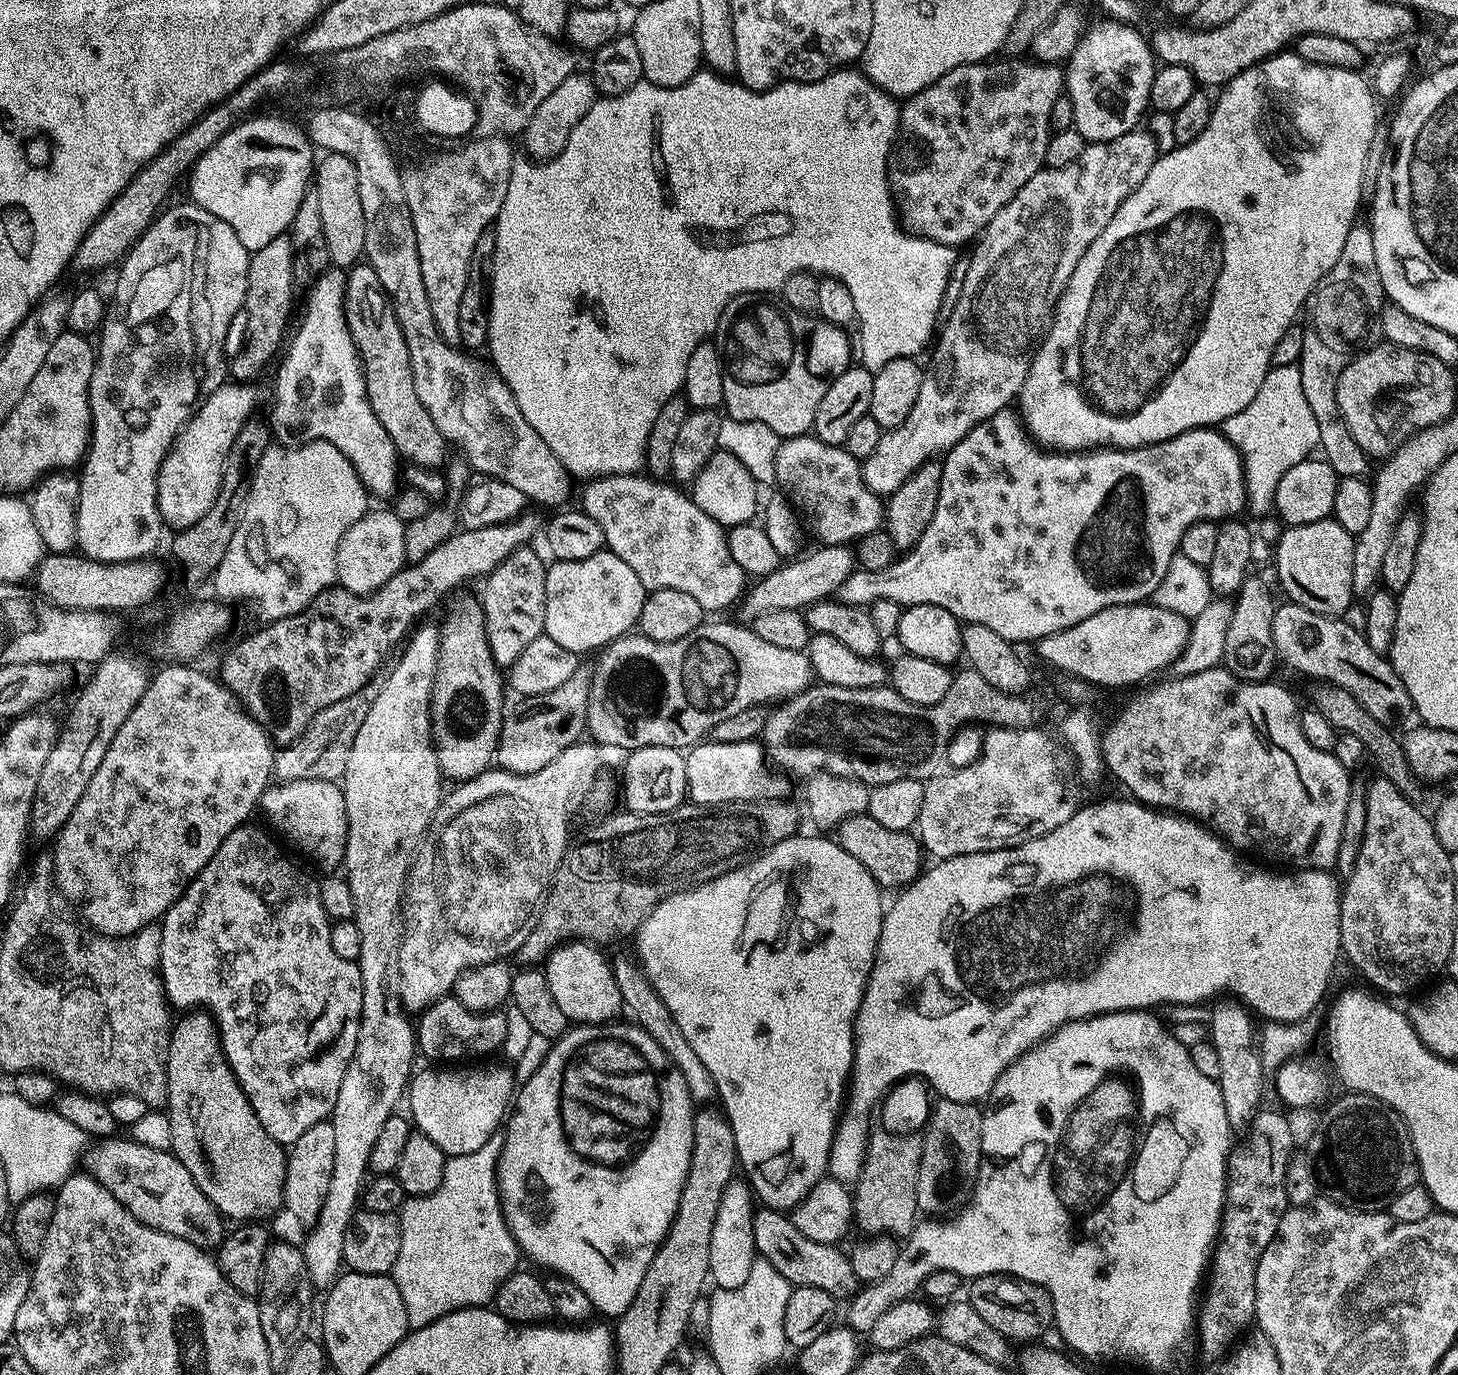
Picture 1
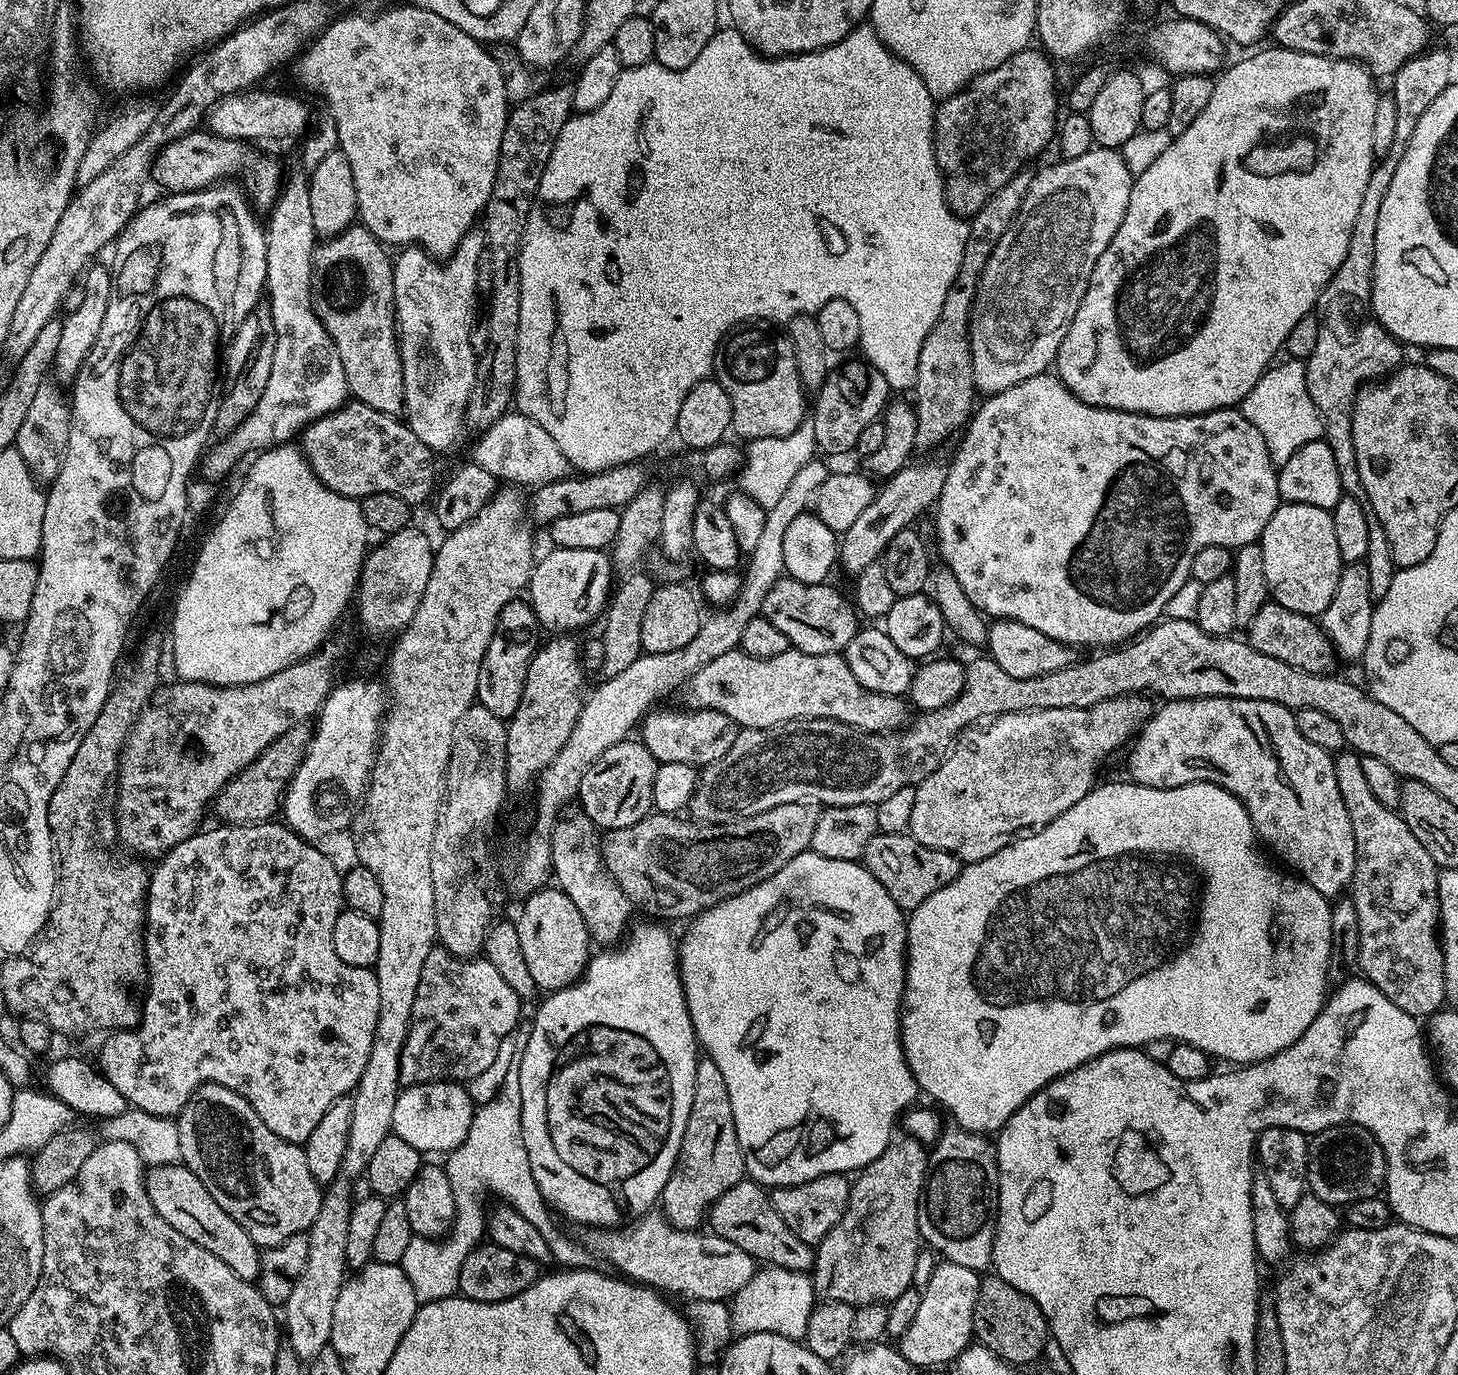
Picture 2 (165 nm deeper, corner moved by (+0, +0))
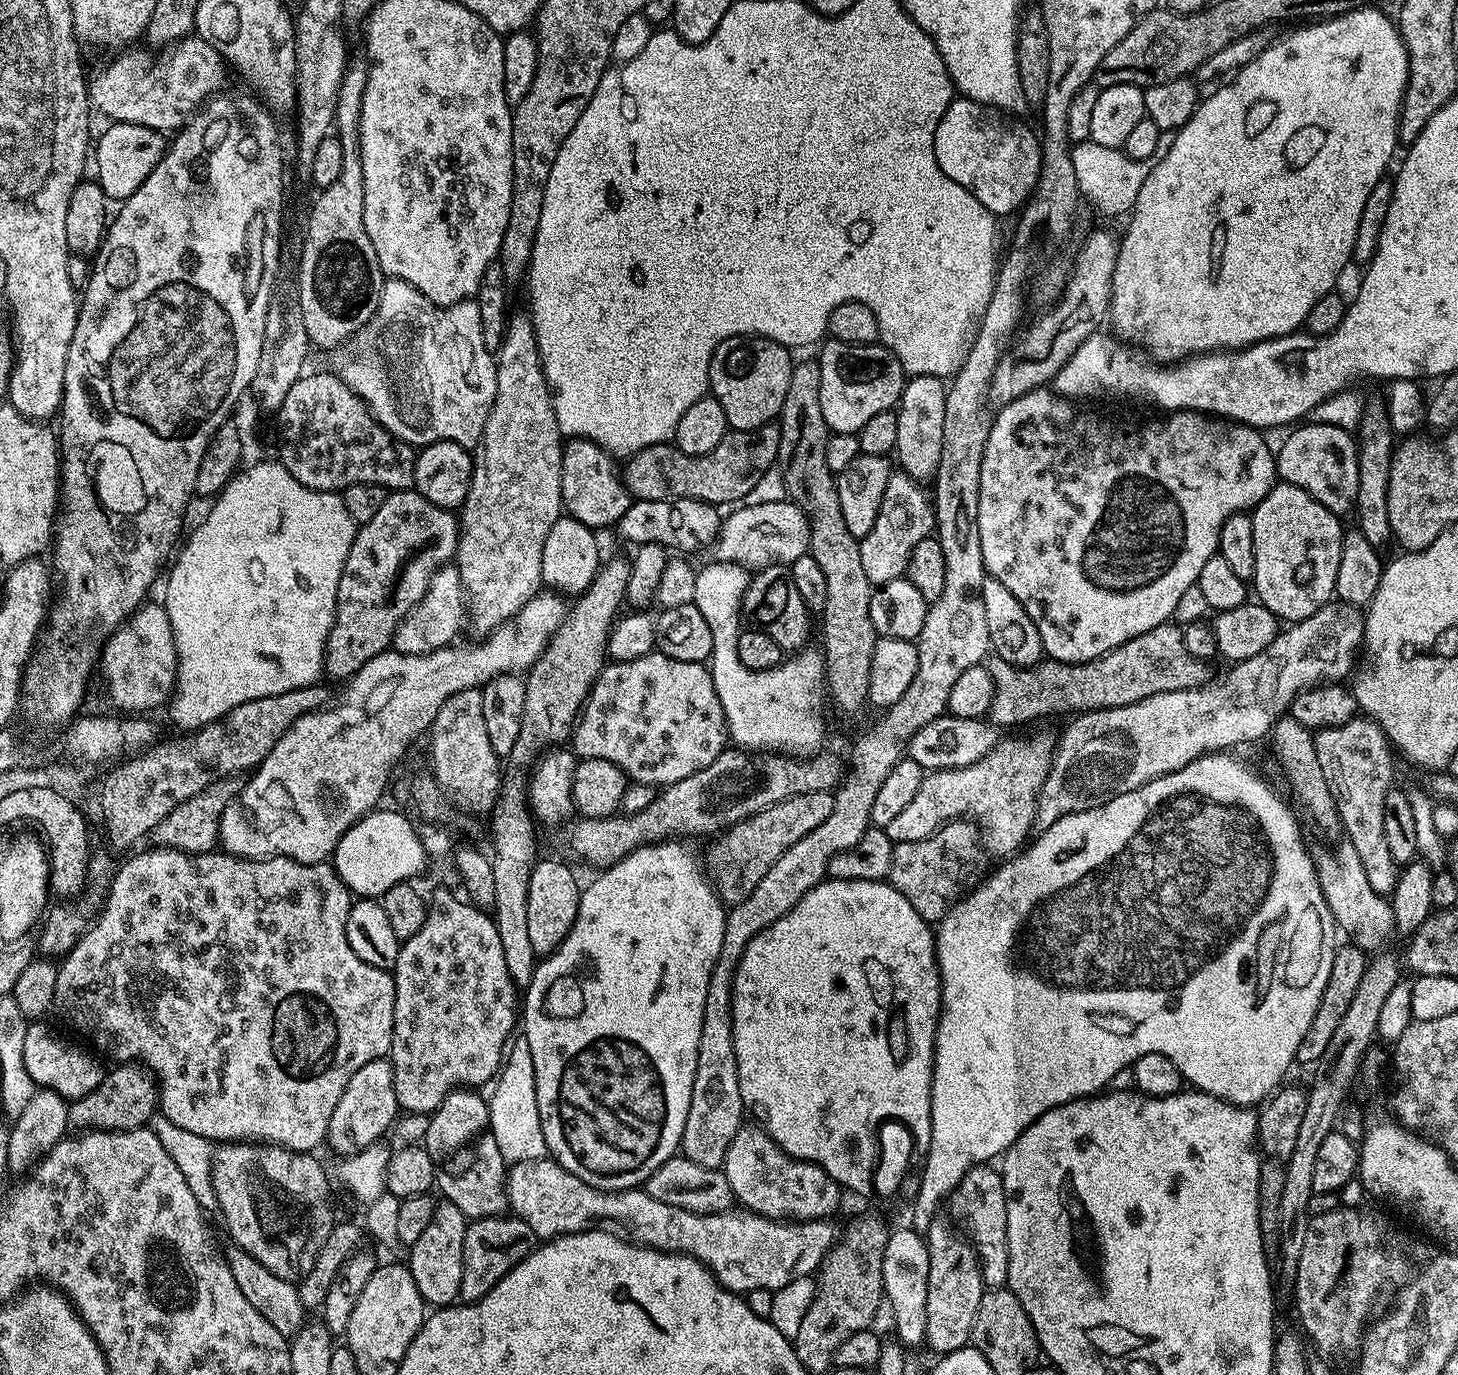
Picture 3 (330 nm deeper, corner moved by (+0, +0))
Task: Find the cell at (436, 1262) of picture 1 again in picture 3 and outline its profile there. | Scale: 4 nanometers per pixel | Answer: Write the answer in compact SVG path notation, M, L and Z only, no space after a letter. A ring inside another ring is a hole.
M523 1038L513 1039L507 1049L500 1065L494 1098L488 1101L488 1113L494 1142L498 1142L498 1150L502 1150L506 1162L542 1160L548 1156L546 1138L542 1138L542 1118L538 1118L534 1058L530 1058L530 1046Z

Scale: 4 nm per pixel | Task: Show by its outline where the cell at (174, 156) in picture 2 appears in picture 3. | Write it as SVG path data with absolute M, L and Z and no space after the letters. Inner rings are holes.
M112 122L107 126L109 128L94 140L94 180L109 201L123 202L130 194L134 194L134 190L138 190L138 186L142 186L142 182L146 182L146 178L150 178L154 166L158 166L164 157L166 136L141 124Z

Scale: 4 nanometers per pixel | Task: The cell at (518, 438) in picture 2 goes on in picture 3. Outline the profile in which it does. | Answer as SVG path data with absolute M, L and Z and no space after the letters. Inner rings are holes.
M385 279L380 297L378 298L378 310L355 333L354 341L356 345L352 348L352 360L344 364L344 369L338 372L339 377L344 381L350 390L356 392L358 396L368 405L374 419L378 421L392 436L413 446L423 446L433 444L439 440L454 442L458 446L472 450L476 443L480 441L482 430L486 426L486 418L492 409L492 403L496 397L496 361L493 353L486 350L486 342L482 342L482 314L478 314L478 306L475 299L463 300L457 304L452 304L448 308L440 308L434 302L430 302L410 282L401 280Z

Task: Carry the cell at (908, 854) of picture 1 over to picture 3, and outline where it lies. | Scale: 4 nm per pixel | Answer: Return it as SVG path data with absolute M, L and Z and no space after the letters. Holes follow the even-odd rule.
M967 818L949 820L927 840L893 843L892 865L887 883L899 892L929 922L939 922L953 904L972 891L989 871L989 853L982 843L982 832Z

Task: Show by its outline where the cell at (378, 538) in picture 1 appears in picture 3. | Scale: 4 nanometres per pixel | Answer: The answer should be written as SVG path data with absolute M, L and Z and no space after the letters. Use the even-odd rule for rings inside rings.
M449 562L433 574L427 594L396 627L391 647L402 654L426 654L449 647L463 628L466 628L466 589L459 568Z

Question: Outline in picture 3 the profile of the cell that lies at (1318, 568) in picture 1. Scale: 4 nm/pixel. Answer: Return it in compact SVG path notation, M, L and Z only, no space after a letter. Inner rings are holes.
M1278 482L1262 498L1262 502L1251 509L1254 526L1254 574L1251 583L1258 595L1259 603L1265 604L1277 618L1284 622L1295 622L1310 618L1323 604L1333 599L1338 578L1340 541L1342 539L1341 517L1335 516L1322 506L1306 490L1293 484Z

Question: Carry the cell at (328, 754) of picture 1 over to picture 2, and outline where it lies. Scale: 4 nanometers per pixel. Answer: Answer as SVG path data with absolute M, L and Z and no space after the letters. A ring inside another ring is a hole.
M311 723L295 724L286 734L282 734L273 744L266 746L266 750L252 764L248 764L238 775L232 777L225 788L216 795L214 812L226 824L258 824L268 822L277 815L284 799L284 792L288 782L298 770L302 758L306 754L308 744L312 740L314 728Z

